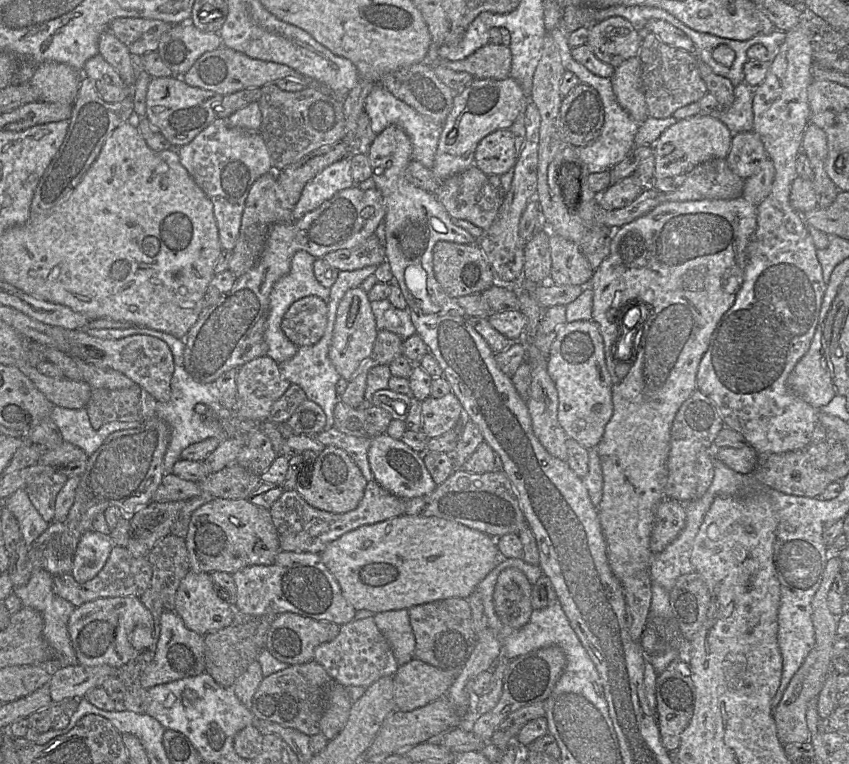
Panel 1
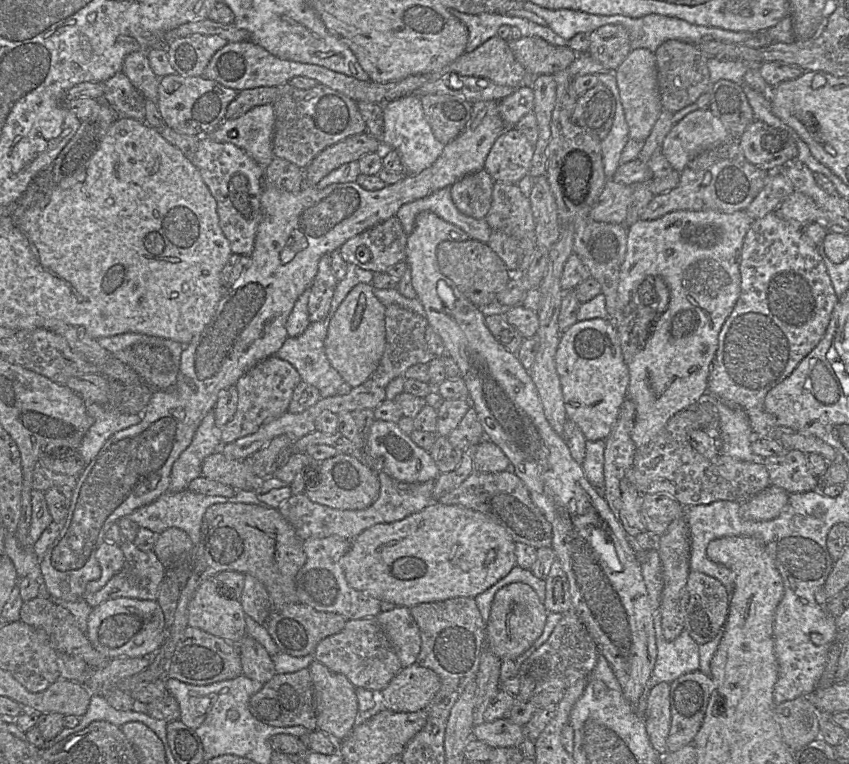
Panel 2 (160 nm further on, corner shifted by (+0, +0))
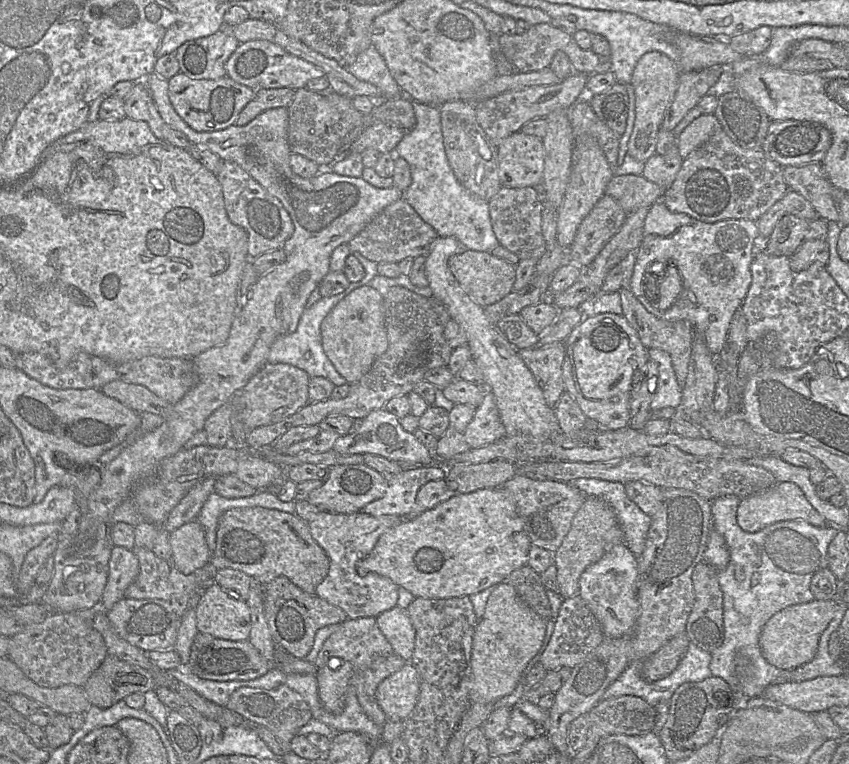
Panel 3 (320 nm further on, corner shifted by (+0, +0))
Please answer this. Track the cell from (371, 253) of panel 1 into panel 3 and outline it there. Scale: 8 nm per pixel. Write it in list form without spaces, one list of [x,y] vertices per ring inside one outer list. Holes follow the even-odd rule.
[[[400,198],[375,216],[348,242],[348,246],[351,253],[357,252],[377,264],[398,263],[406,258],[426,256],[437,237],[434,228],[427,224],[404,198]]]

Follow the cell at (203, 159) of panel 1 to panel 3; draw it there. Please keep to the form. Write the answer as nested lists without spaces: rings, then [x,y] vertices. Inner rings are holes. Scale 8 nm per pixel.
[[[223,161],[216,177],[222,187],[229,220],[247,232],[248,258],[254,259],[265,252],[282,248],[293,234],[294,225],[281,202],[232,161]]]

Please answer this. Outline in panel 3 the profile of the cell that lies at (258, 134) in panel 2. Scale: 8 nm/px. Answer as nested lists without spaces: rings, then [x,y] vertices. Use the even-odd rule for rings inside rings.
[[[150,73],[143,79],[143,82],[148,87],[161,118],[169,127],[181,131],[191,143],[208,147],[223,161],[232,161],[238,164],[269,194],[281,202],[291,217],[294,231],[282,247],[286,254],[286,260],[261,275],[253,285],[247,303],[235,315],[227,341],[192,358],[197,377],[196,384],[180,401],[173,405],[172,414],[164,419],[158,428],[140,435],[114,460],[102,467],[101,481],[86,497],[87,513],[81,517],[78,529],[70,535],[59,537],[57,548],[53,554],[53,575],[42,599],[42,603],[51,611],[74,612],[98,607],[107,583],[109,558],[114,546],[111,541],[111,529],[114,524],[113,514],[116,508],[130,497],[138,482],[151,475],[165,458],[184,448],[184,444],[191,437],[204,429],[207,418],[224,403],[229,402],[234,394],[243,389],[248,381],[267,363],[270,347],[278,337],[296,331],[310,294],[330,271],[330,257],[334,249],[348,243],[385,207],[403,198],[403,192],[394,185],[389,188],[376,188],[362,177],[342,176],[330,170],[322,170],[311,178],[303,178],[295,174],[289,164],[291,150],[287,138],[287,107],[268,109],[244,126],[235,124],[222,130],[199,132],[188,126],[174,110],[168,97],[167,79]]]

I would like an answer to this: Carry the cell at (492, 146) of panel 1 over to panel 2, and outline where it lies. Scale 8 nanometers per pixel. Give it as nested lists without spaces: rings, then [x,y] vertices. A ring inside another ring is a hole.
[[[507,128],[494,142],[486,161],[485,170],[495,182],[517,184],[529,175],[534,146],[517,128]]]

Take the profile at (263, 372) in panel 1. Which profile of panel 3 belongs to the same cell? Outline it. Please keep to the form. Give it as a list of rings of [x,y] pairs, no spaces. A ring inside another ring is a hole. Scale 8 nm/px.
[[[266,363],[243,387],[242,422],[249,430],[280,422],[309,404],[310,376],[302,369],[285,363]]]

